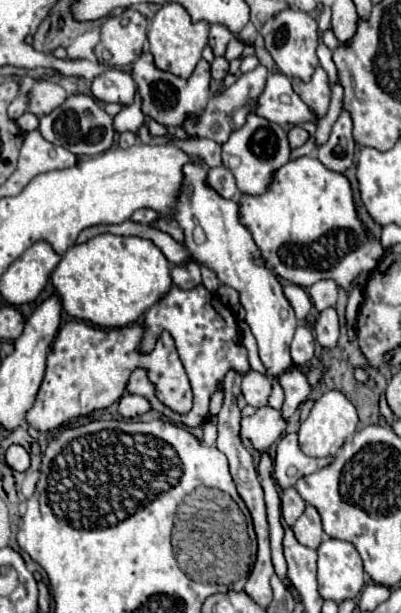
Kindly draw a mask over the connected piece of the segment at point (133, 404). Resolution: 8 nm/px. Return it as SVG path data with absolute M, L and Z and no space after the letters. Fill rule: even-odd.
M127 393L127 395L123 395L121 401L119 401L119 413L121 413L125 419L133 419L133 417L137 417L137 415L141 415L141 413L147 413L149 409L151 409L151 403L149 403L145 397L141 397L141 395L131 395L131 393Z

